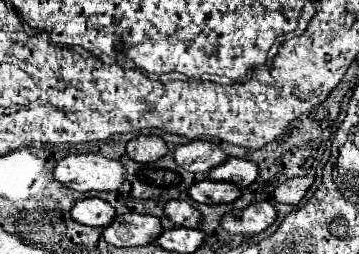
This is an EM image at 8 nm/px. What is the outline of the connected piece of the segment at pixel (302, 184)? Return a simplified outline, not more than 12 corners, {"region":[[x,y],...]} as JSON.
{"region":[[292,177],[276,191],[278,203],[296,205],[314,177]]}

